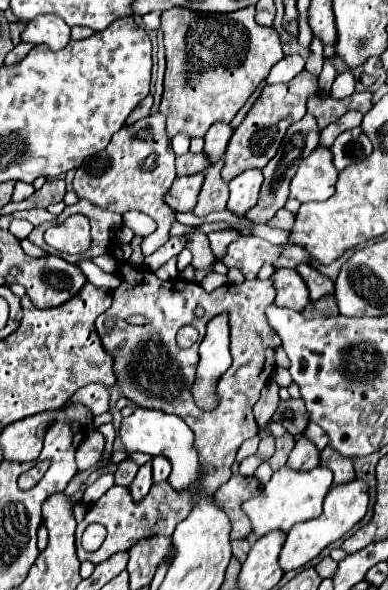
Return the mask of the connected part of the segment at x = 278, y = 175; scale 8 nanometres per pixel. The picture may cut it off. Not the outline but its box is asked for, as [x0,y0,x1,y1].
[247,113,319,223]

